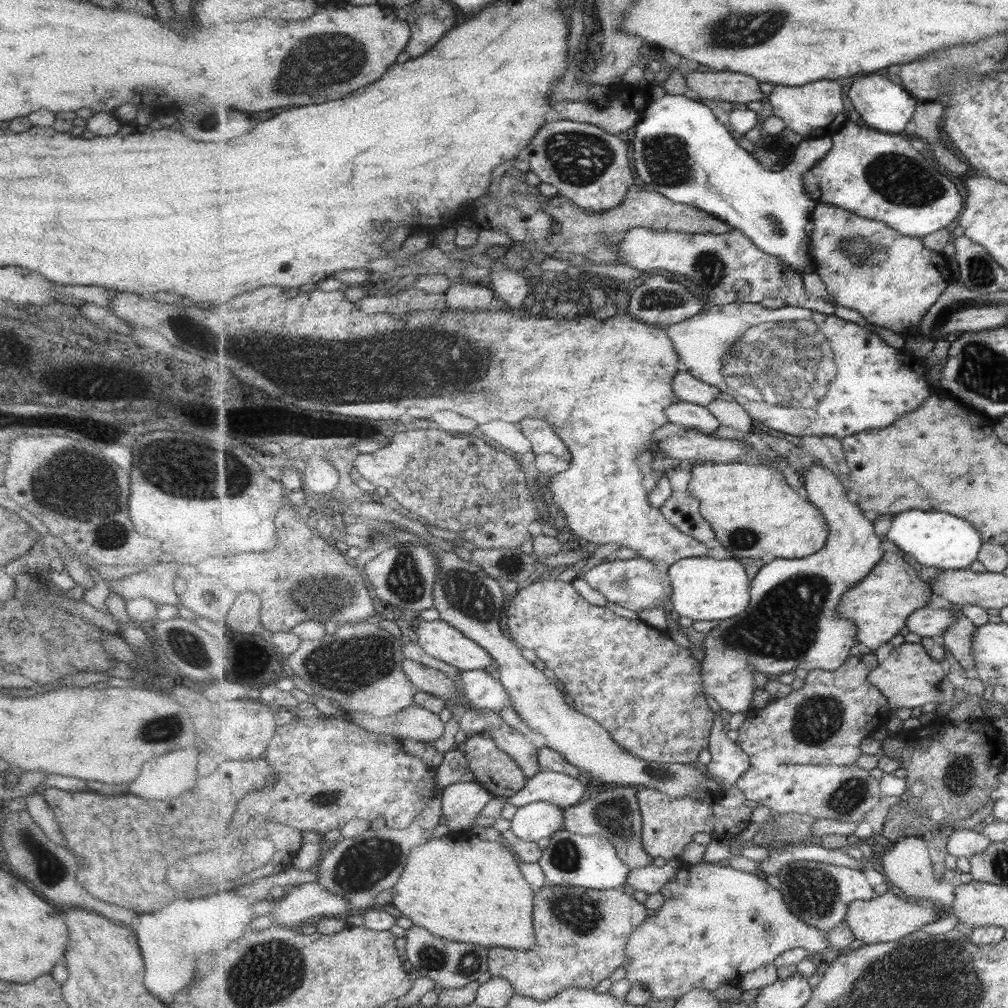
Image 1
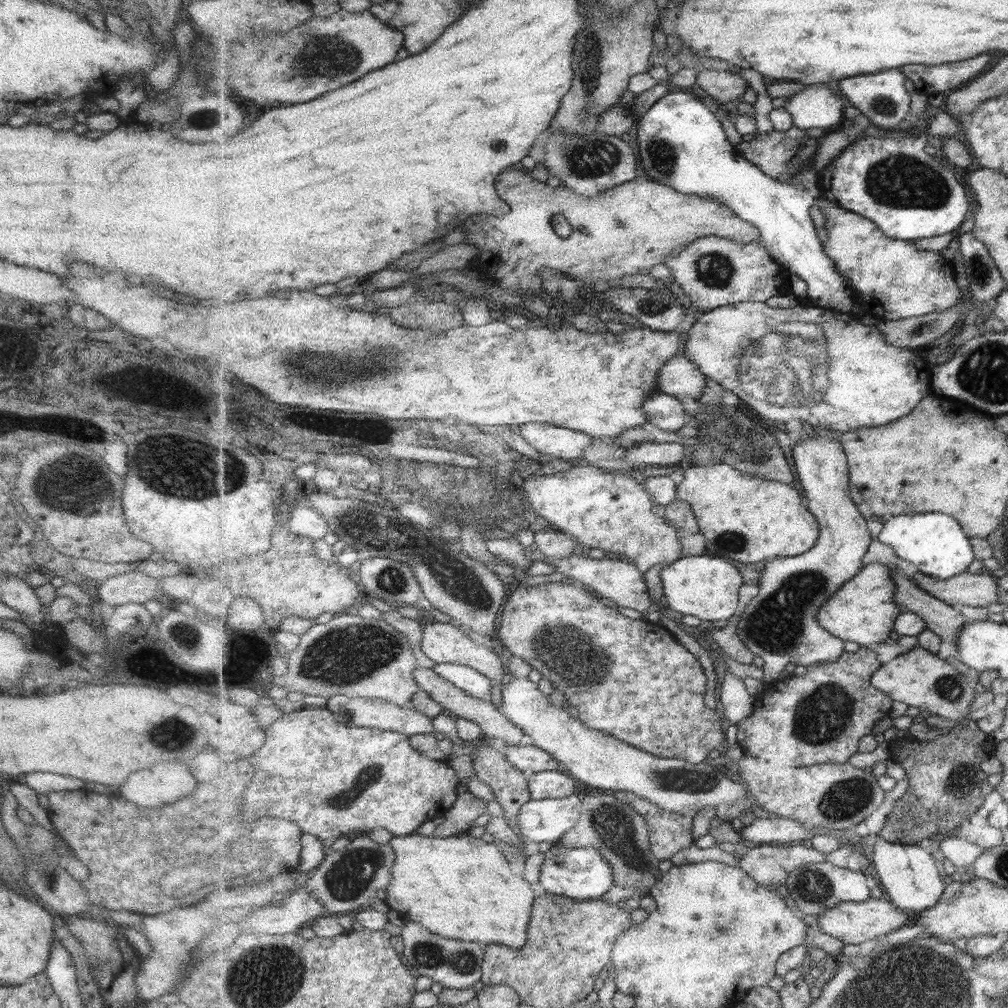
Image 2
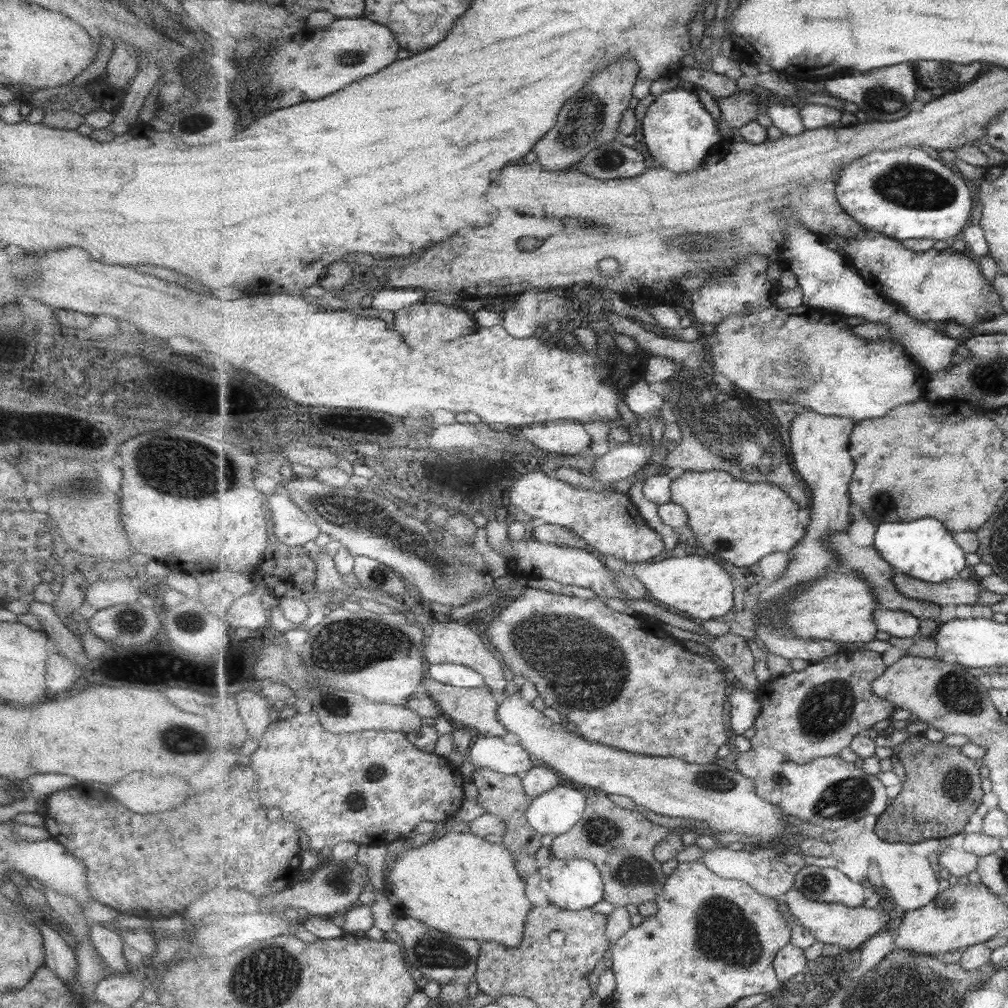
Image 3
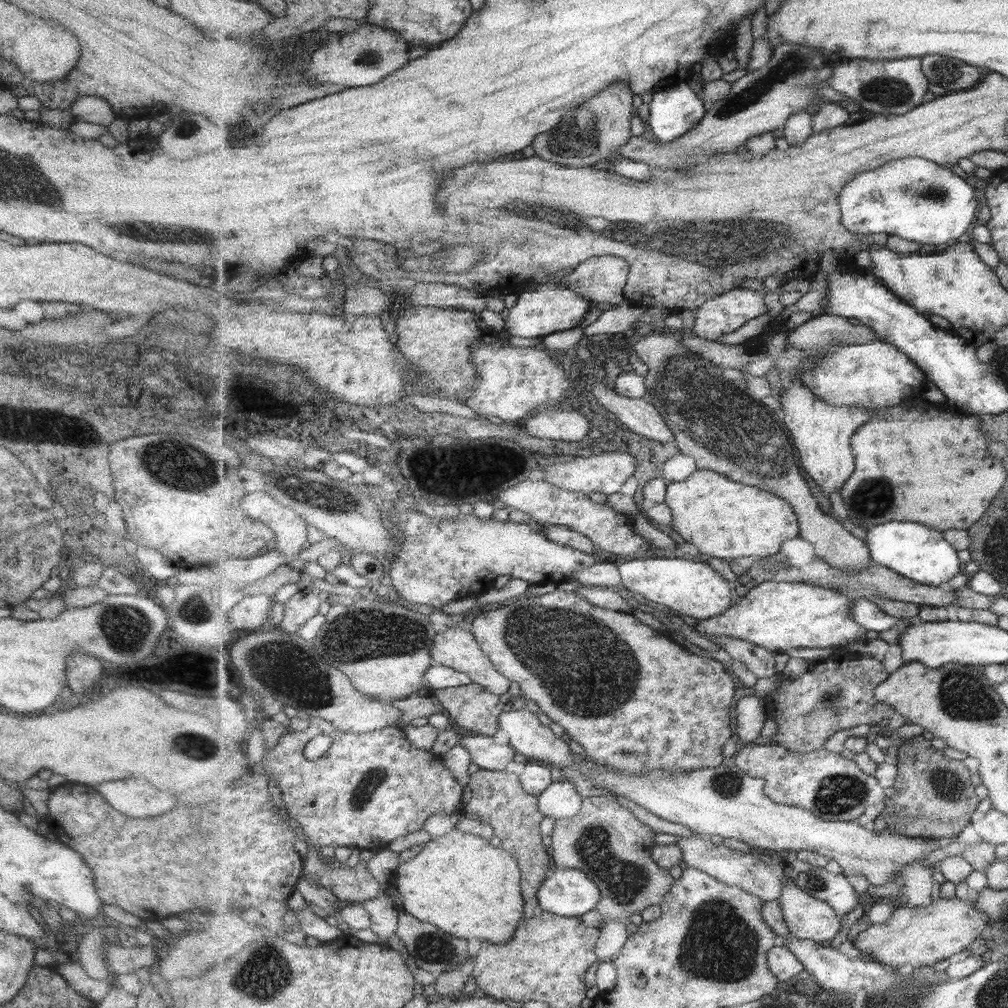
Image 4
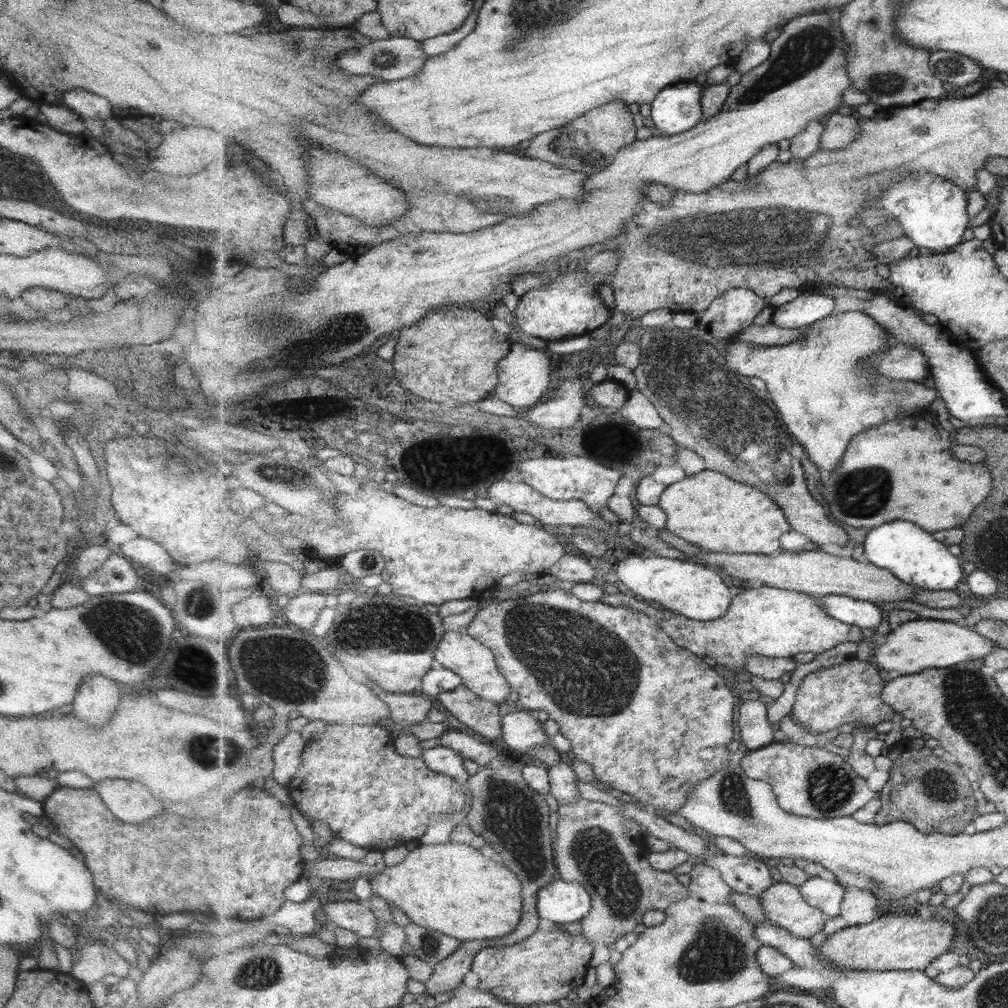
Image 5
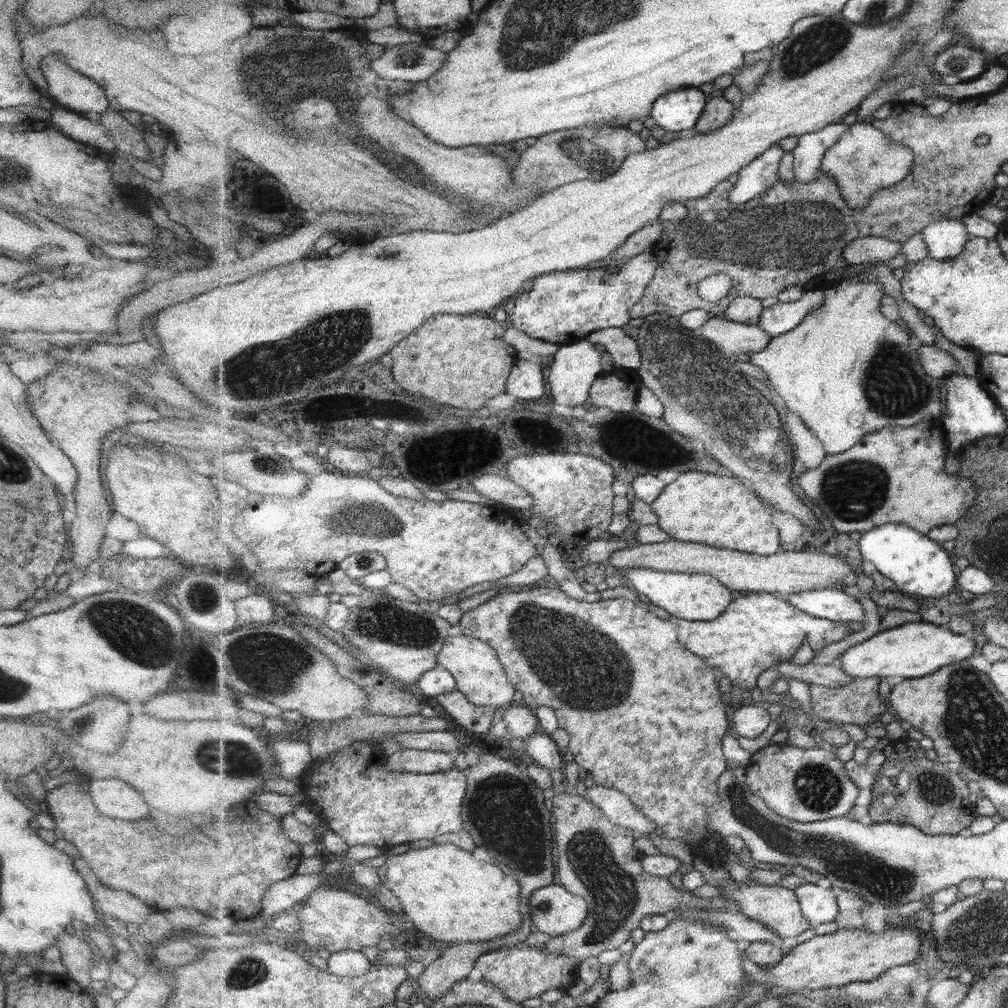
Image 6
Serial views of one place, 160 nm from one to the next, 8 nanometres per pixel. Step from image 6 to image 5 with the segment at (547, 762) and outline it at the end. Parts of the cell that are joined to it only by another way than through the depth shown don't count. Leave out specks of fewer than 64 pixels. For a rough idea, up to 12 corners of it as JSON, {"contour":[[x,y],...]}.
{"contour":[[566,758],[549,766],[550,793],[559,804],[575,803],[575,770]]}

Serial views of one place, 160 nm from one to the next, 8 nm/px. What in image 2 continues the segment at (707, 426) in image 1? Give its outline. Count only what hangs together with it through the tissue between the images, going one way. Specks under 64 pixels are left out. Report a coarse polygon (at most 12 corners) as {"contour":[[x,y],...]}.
{"contour":[[662,391],[644,402],[647,422],[676,434],[691,424],[684,403]]}

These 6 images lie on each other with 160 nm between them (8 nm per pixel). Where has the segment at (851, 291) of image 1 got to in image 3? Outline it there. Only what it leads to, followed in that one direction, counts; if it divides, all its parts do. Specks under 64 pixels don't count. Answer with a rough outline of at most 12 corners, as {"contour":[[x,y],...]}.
{"contour":[[868,228],[842,254],[920,321],[1006,313],[978,260]]}

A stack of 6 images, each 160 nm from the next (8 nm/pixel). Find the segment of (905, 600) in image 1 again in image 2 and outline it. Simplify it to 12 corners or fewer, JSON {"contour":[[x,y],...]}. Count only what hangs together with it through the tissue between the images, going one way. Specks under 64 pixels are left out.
{"contour":[[867,562],[819,609],[844,642],[876,648],[902,613],[892,569]]}

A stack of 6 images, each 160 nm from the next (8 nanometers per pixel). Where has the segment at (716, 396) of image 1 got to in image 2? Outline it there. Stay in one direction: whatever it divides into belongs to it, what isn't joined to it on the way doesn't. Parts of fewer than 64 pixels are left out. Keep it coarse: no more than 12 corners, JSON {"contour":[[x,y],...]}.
{"contour":[[685,357],[669,360],[659,373],[659,389],[697,401],[708,378]]}

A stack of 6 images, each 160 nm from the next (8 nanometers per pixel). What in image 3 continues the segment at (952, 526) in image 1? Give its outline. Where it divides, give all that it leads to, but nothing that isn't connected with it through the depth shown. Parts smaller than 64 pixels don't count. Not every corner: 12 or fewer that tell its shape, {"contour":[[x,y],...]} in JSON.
{"contour":[[936,518],[880,524],[874,547],[925,582],[957,579],[964,548]]}

